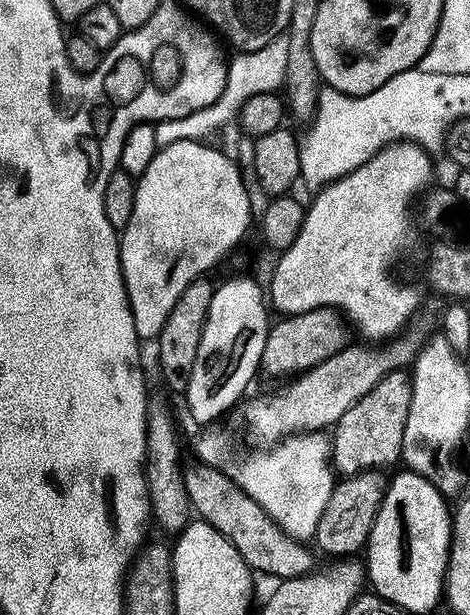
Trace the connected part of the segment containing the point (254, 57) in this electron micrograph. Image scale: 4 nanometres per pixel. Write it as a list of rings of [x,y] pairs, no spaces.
[[[283,35],[272,39],[272,43],[264,43],[264,47],[260,47],[256,51],[235,52],[234,59],[230,59],[227,64],[224,91],[217,100],[206,108],[190,113],[187,117],[157,122],[154,129],[158,145],[161,147],[168,143],[209,138],[208,135],[212,131],[228,124],[231,120],[233,122],[239,116],[243,104],[254,95],[279,90],[284,83],[288,60],[288,41],[288,37]]]

